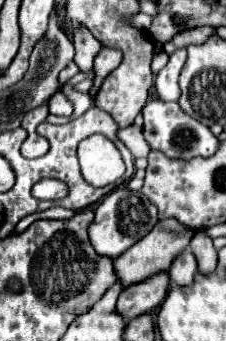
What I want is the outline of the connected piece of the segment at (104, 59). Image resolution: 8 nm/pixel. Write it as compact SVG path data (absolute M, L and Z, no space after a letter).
M101 48L101 52L95 56L95 86L91 88L91 96L97 92L99 84L103 82L103 76L107 76L109 72L113 72L121 62L121 50L113 50L113 48Z

